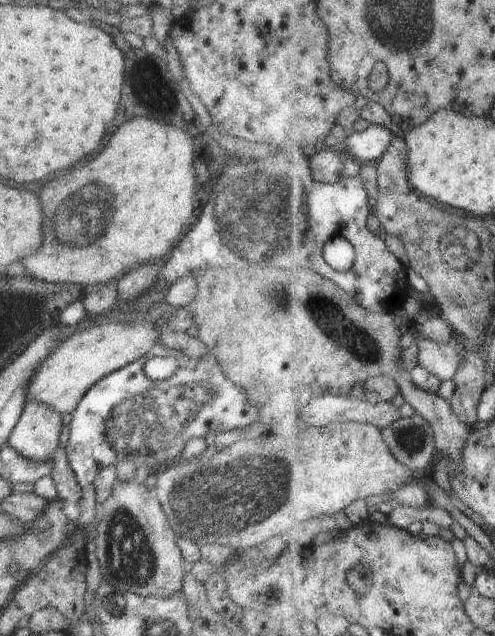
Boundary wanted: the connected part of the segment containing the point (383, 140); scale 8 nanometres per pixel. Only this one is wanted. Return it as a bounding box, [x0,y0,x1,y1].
[346,124,397,162]

